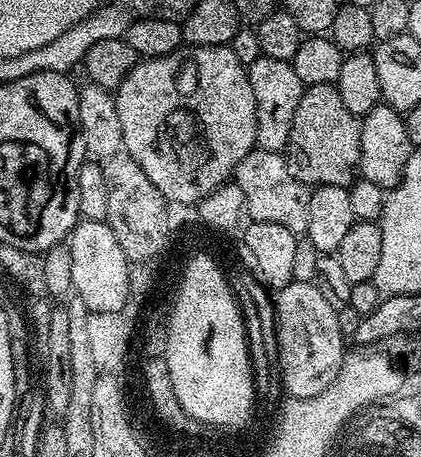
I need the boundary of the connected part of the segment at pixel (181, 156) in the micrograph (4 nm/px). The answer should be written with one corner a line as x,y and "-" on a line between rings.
184,44
171,54
136,61
114,96
121,120
123,150
141,164
141,172
153,180
168,203
199,203
228,181
237,164
245,160
249,151
256,149
257,100
253,96
253,84
249,84
247,67
233,56
230,46

